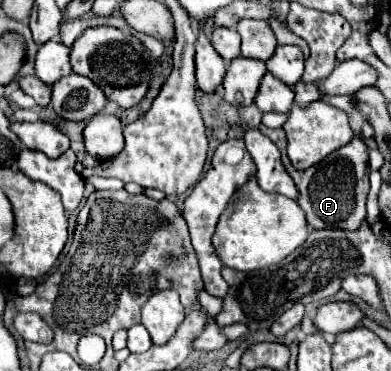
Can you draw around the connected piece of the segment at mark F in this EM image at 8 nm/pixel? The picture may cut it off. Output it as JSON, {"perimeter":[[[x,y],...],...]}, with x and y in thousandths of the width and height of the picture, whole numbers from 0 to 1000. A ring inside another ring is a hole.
{"perimeter":[[[665,340],[665,356],[680,361],[721,410],[721,437],[737,469],[752,480],[757,507],[767,518],[762,550],[783,577],[783,593],[798,615],[880,615],[916,620],[921,598],[936,588],[936,528],[941,528],[941,394],[921,367],[905,367],[885,394],[839,415],[824,437],[793,447],[788,458],[757,458],[737,431],[731,410],[731,367],[726,350],[696,350]]]}

